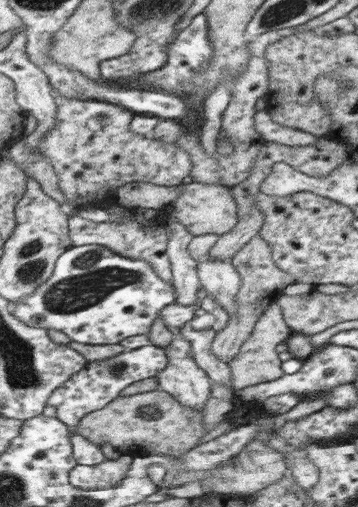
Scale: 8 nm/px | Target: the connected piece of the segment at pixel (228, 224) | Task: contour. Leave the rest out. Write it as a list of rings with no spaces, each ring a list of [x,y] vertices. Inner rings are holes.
[[[189,183],[183,185],[181,197],[175,199],[173,205],[163,207],[163,215],[173,213],[173,217],[185,225],[187,233],[193,233],[193,241],[189,243],[189,257],[193,261],[201,261],[207,257],[209,249],[215,245],[215,241],[231,231],[239,223],[239,213],[237,213],[237,203],[229,197],[229,191],[221,185],[201,185],[201,183]]]

